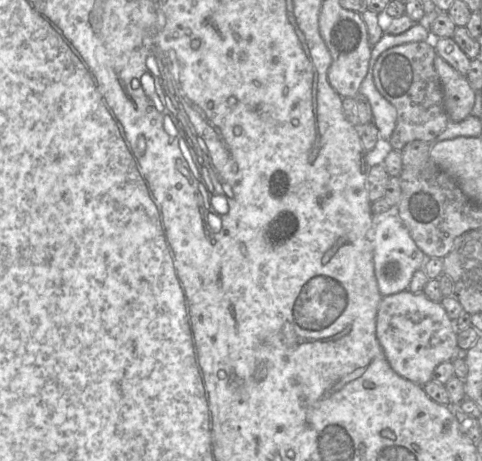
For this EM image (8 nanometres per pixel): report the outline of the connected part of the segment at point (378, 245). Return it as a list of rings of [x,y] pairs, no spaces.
[[[394,211],[388,214],[373,214],[368,240],[372,247],[374,273],[381,295],[384,297],[408,290],[413,274],[421,269],[427,256],[416,245]]]

